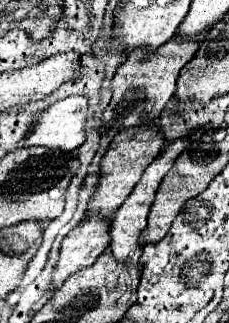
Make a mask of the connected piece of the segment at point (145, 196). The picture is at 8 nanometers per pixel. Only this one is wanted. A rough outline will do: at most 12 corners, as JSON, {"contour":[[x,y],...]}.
{"contour":[[169,143],[117,209],[111,253],[139,263],[141,233],[163,177],[187,149]]}

